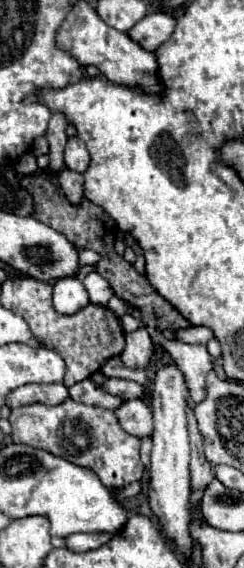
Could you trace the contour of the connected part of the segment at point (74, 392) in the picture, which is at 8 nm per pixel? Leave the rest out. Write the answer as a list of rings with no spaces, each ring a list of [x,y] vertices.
[[[83,380],[77,382],[69,388],[69,398],[75,402],[83,402],[83,404],[93,404],[93,406],[101,406],[101,408],[109,408],[115,410],[123,400],[117,396],[111,396],[107,392],[103,392],[101,388],[95,386],[95,382],[91,380]]]

